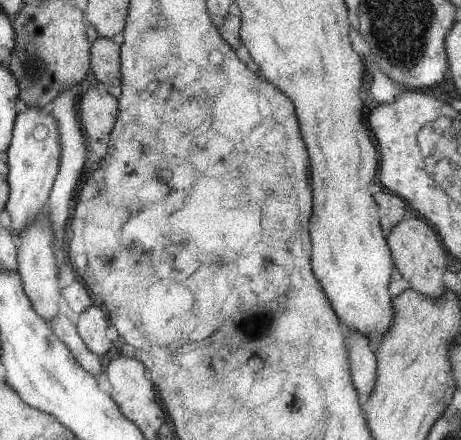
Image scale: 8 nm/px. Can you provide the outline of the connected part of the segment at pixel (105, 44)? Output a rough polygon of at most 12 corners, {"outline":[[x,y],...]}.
{"outline":[[99,36],[92,43],[92,73],[121,85],[121,45]]}

